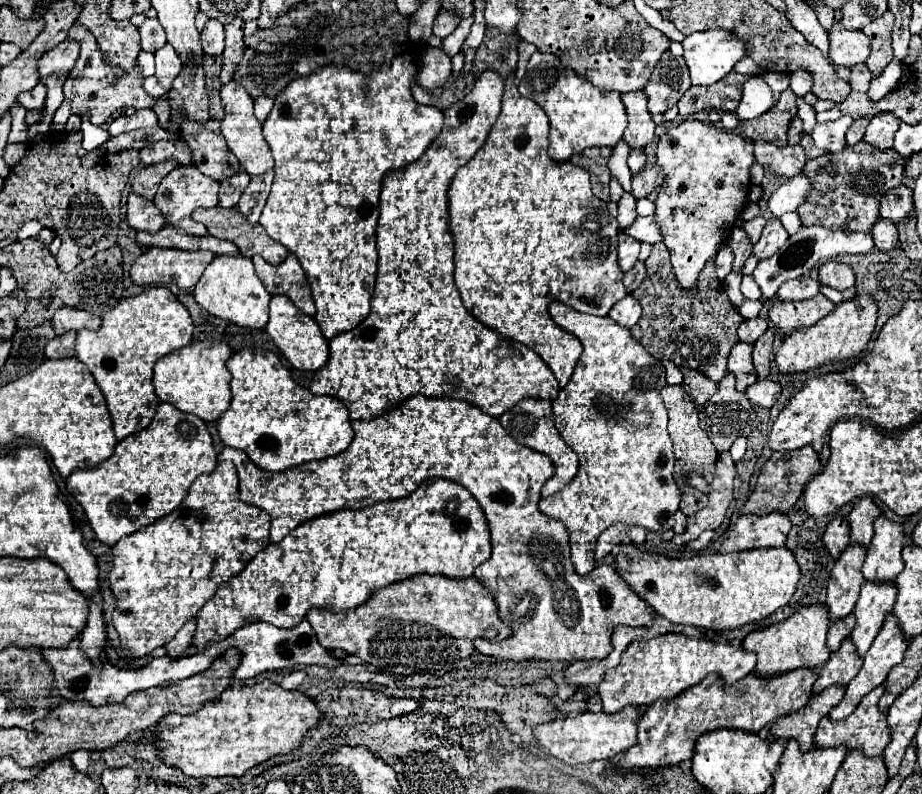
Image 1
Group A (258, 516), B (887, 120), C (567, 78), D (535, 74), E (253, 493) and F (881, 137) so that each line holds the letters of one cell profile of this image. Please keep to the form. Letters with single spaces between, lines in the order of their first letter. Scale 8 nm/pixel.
A
B F
C D
E

